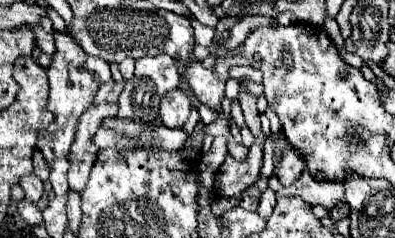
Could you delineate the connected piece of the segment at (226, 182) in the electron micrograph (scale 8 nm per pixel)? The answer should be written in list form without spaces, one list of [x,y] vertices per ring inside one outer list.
[[[258,142],[252,144],[250,154],[244,162],[236,161],[227,154],[220,166],[220,176],[214,180],[214,192],[220,198],[240,198],[246,188],[250,188],[262,168],[262,148]]]

